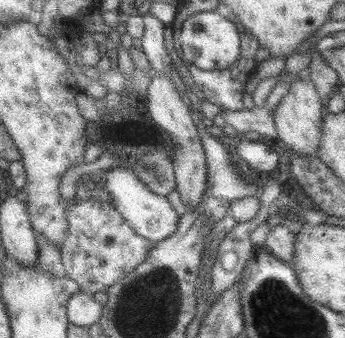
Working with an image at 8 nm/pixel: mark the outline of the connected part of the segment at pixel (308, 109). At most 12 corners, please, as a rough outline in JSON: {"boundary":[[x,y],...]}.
{"boundary":[[306,75],[275,107],[279,140],[295,155],[317,156],[321,101]]}

